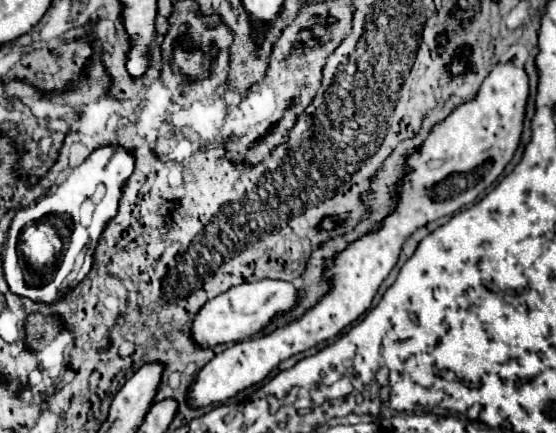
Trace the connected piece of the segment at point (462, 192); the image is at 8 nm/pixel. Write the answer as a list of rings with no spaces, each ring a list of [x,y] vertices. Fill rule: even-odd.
[[[513,60],[497,64],[485,78],[479,94],[435,126],[423,146],[409,156],[407,164],[411,174],[403,178],[401,202],[395,214],[383,222],[379,232],[353,242],[347,250],[337,254],[331,266],[325,268],[325,276],[331,280],[331,292],[313,310],[289,326],[261,338],[237,342],[223,354],[217,354],[199,372],[195,384],[191,386],[189,404],[207,406],[213,402],[225,402],[237,392],[263,382],[281,360],[337,336],[343,328],[355,322],[371,306],[379,284],[395,266],[405,238],[419,226],[425,226],[441,216],[455,214],[463,206],[471,204],[503,174],[521,140],[527,98],[529,76],[525,68],[515,66]]]

